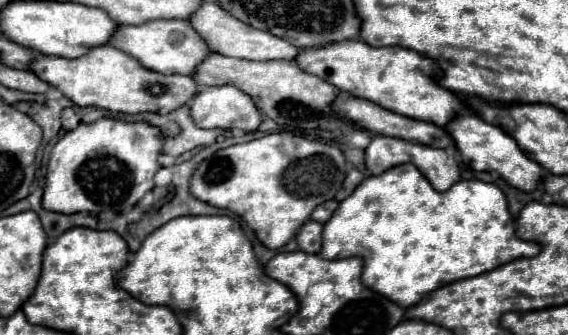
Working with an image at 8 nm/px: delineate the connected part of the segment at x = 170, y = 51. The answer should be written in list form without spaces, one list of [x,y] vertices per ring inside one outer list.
[[[153,20],[139,26],[121,24],[115,28],[109,46],[133,56],[143,68],[149,68],[153,72],[185,76],[191,76],[197,64],[201,64],[201,60],[205,60],[205,56],[211,52],[201,36],[191,28],[191,24],[183,20]]]

